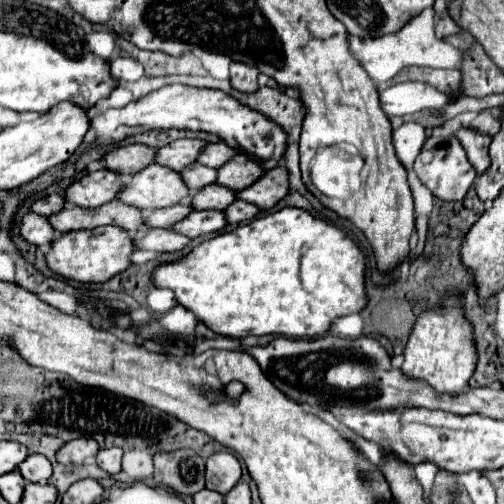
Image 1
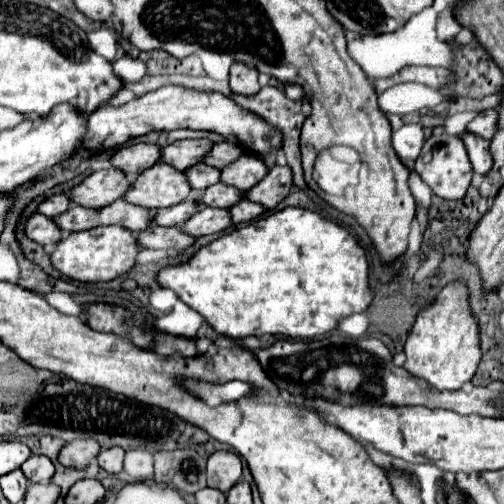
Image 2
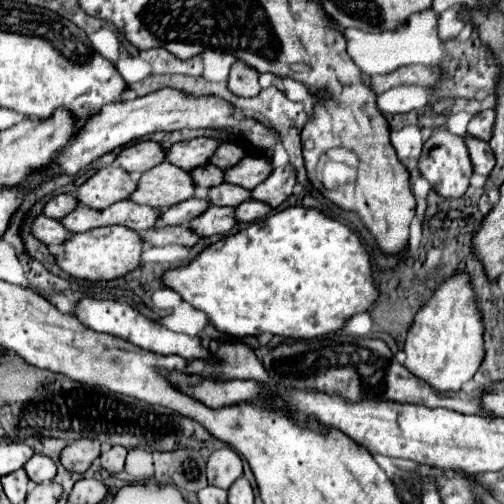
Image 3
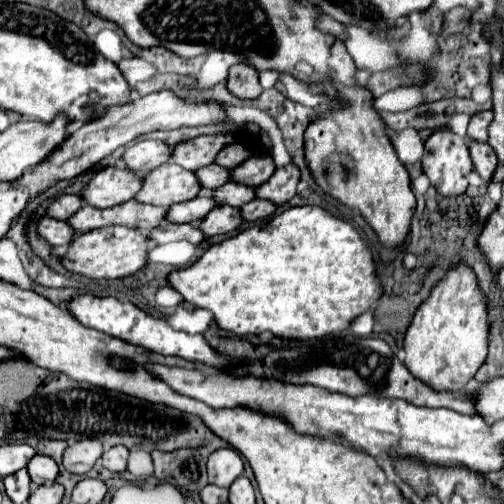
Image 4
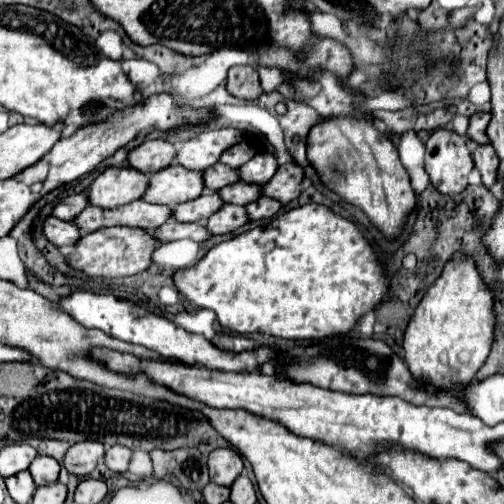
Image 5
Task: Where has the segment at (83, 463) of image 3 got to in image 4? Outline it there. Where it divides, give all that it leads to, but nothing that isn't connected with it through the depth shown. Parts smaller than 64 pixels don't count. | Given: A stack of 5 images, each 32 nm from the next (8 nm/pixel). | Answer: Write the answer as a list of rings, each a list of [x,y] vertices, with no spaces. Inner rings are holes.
[[[80,440],[66,448],[64,452],[64,468],[72,474],[86,474],[92,470],[94,462],[102,456],[100,440]]]

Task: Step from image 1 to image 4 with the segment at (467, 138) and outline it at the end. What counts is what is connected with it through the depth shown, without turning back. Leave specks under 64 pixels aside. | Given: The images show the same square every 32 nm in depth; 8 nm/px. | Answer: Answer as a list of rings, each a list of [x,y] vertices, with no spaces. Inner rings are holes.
[[[470,142],[470,154],[474,168],[487,184],[491,182],[493,173],[498,164],[497,156],[488,143]]]

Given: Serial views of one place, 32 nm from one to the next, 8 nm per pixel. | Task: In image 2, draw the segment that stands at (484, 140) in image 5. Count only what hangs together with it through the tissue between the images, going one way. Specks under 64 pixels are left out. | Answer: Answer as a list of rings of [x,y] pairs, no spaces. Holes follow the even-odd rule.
[[[484,110],[484,112],[480,112],[480,114],[468,124],[468,132],[490,140],[492,134],[496,132],[496,120],[498,120],[498,112],[496,112],[496,110]]]

